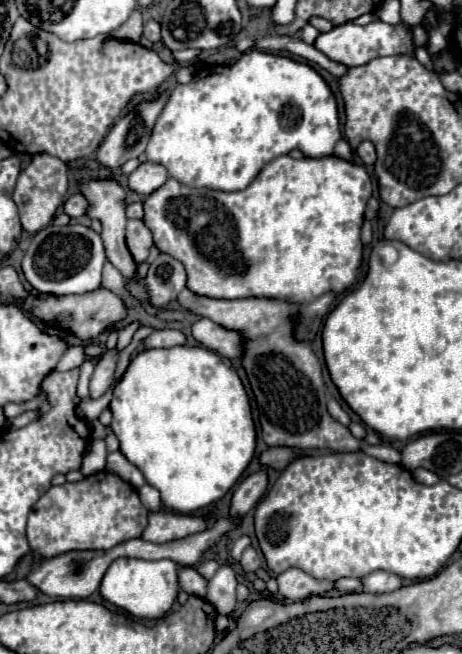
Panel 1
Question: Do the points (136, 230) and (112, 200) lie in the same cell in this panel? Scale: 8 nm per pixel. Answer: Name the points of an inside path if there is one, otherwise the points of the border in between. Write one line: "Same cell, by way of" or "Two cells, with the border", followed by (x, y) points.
Two cells, with the border (129, 217), (126, 224), (126, 242), (129, 251), (131, 251), (131, 255), (133, 255), (135, 261), (138, 264)

